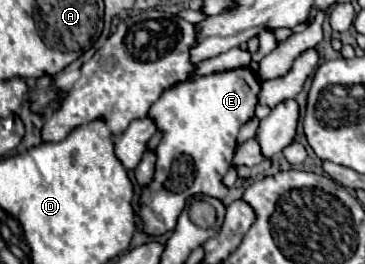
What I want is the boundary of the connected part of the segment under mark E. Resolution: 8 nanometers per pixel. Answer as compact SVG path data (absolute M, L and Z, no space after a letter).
M238 67L172 85L150 107L148 117L162 133L162 141L156 147L154 181L144 189L140 199L140 215L148 235L162 235L174 229L190 197L208 195L222 199L228 193L222 185L222 177L230 169L238 129L254 117L258 93L258 75L248 67Z

